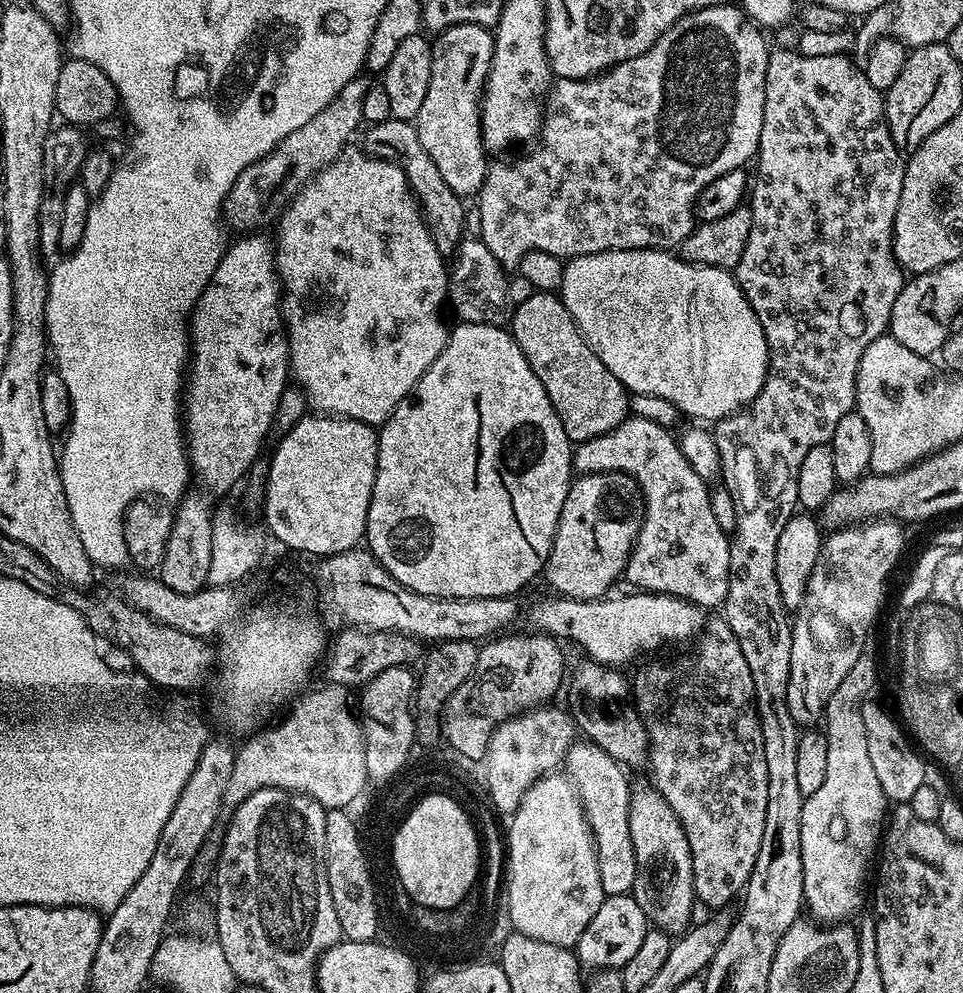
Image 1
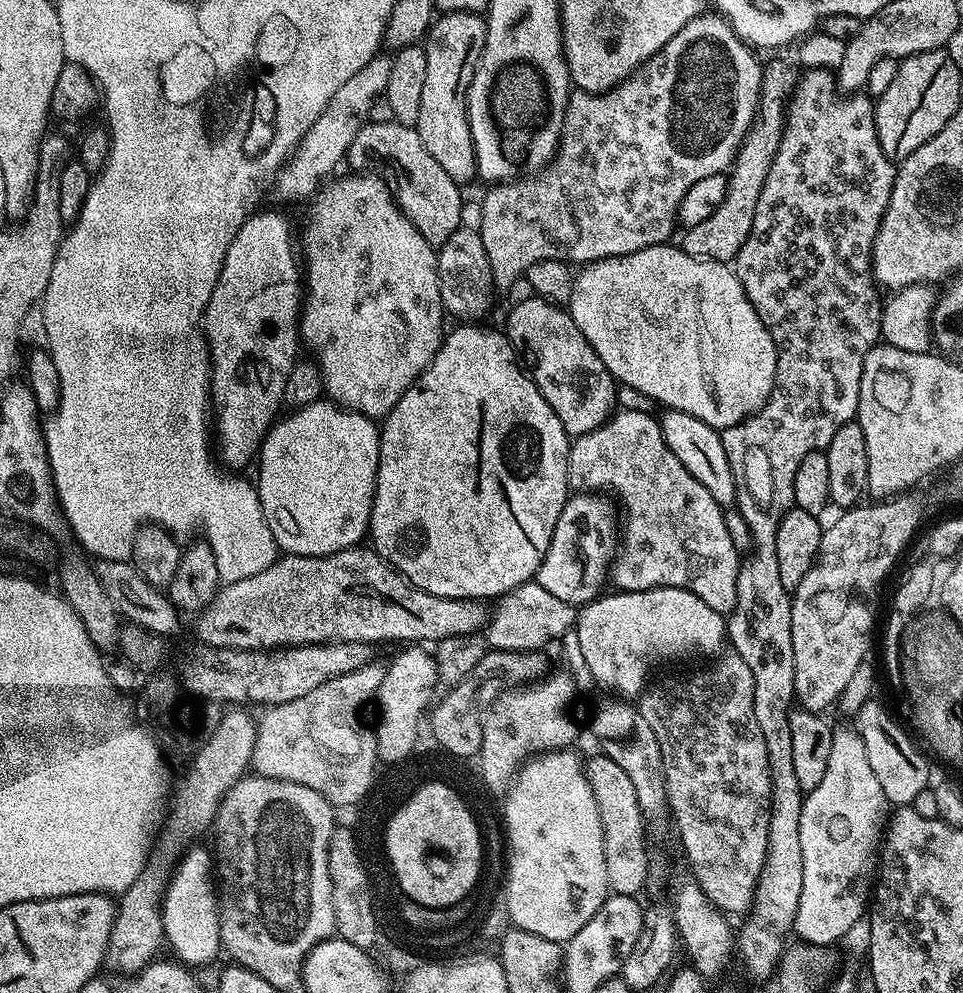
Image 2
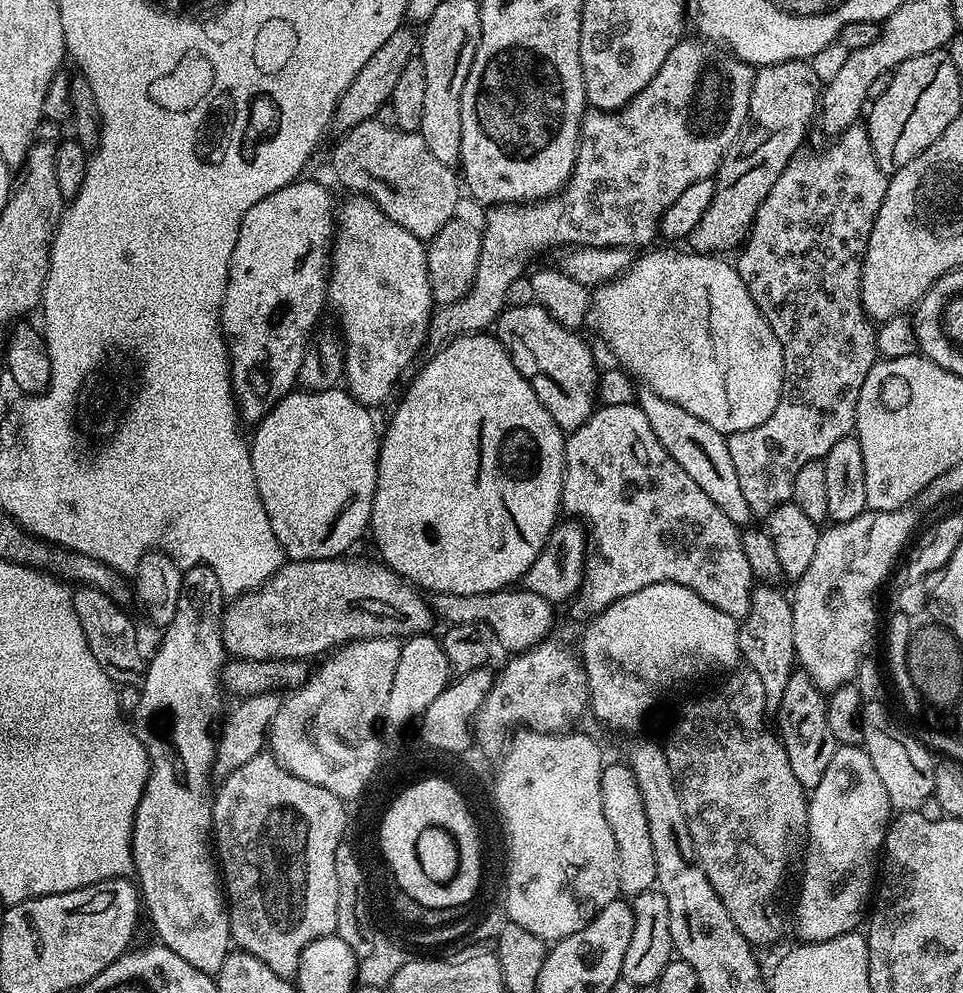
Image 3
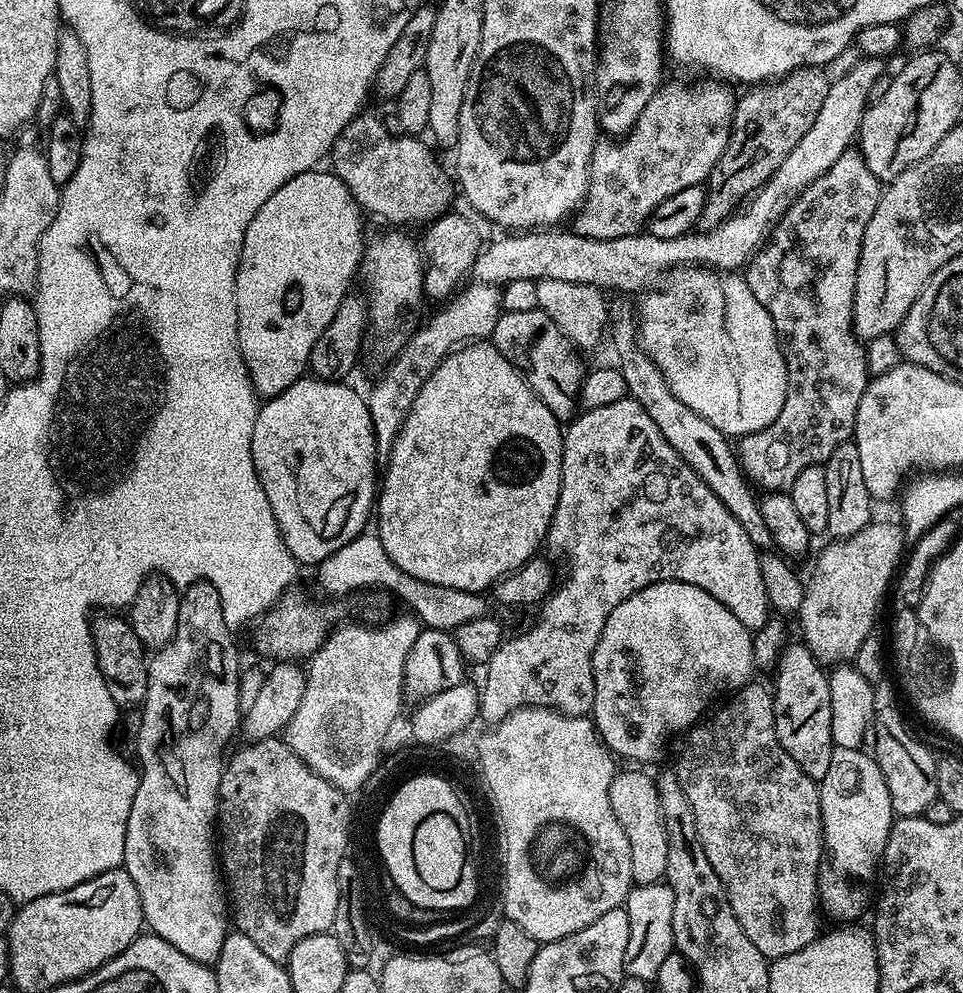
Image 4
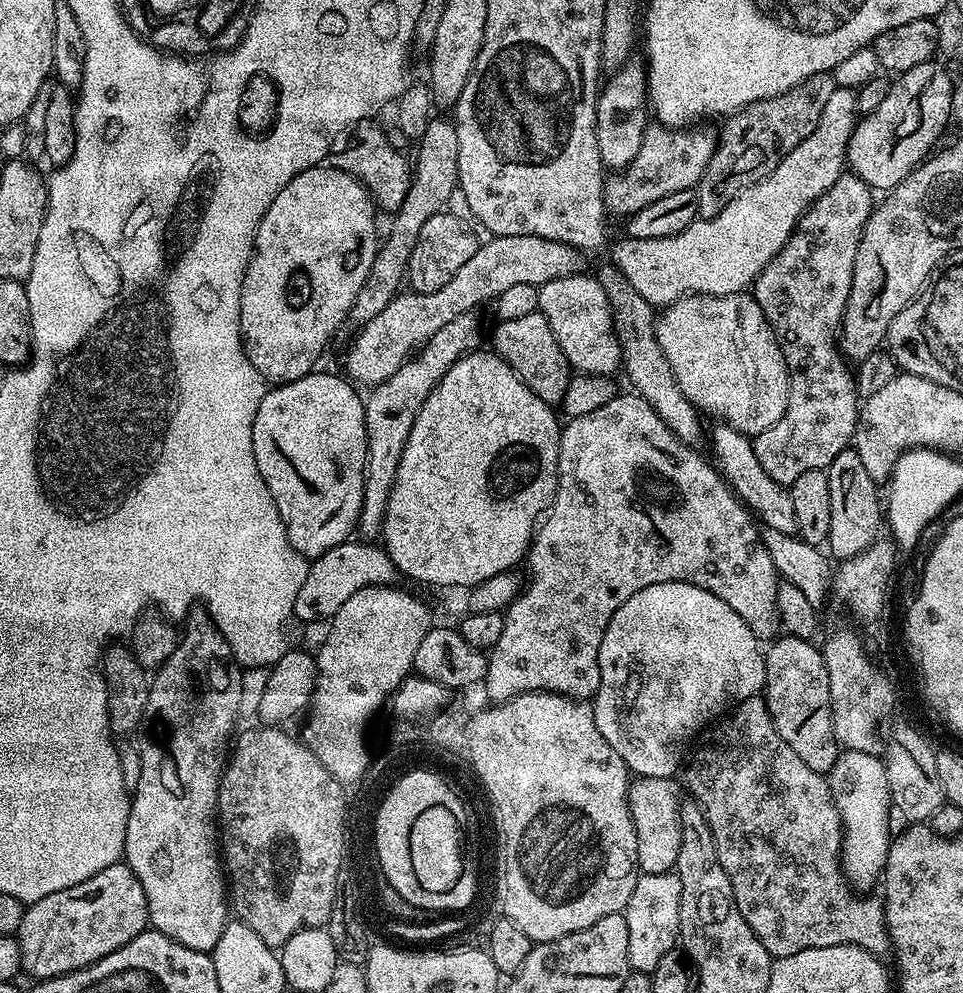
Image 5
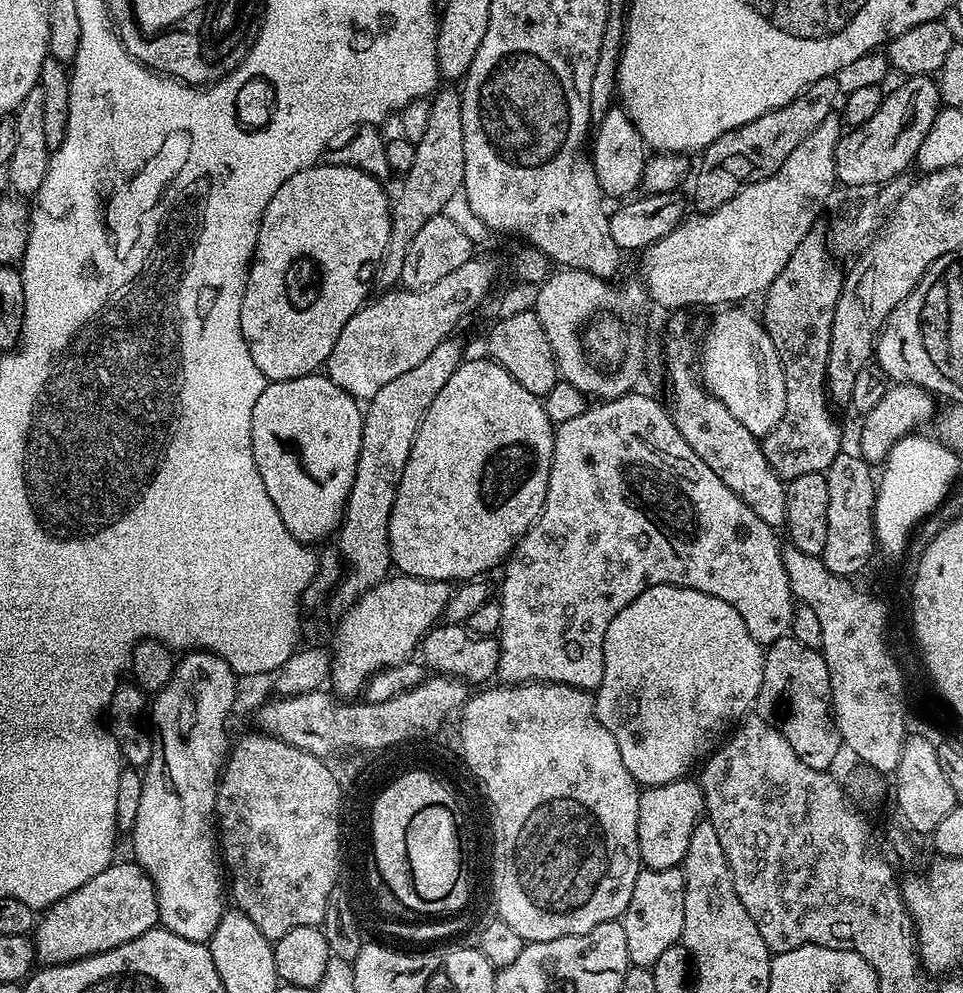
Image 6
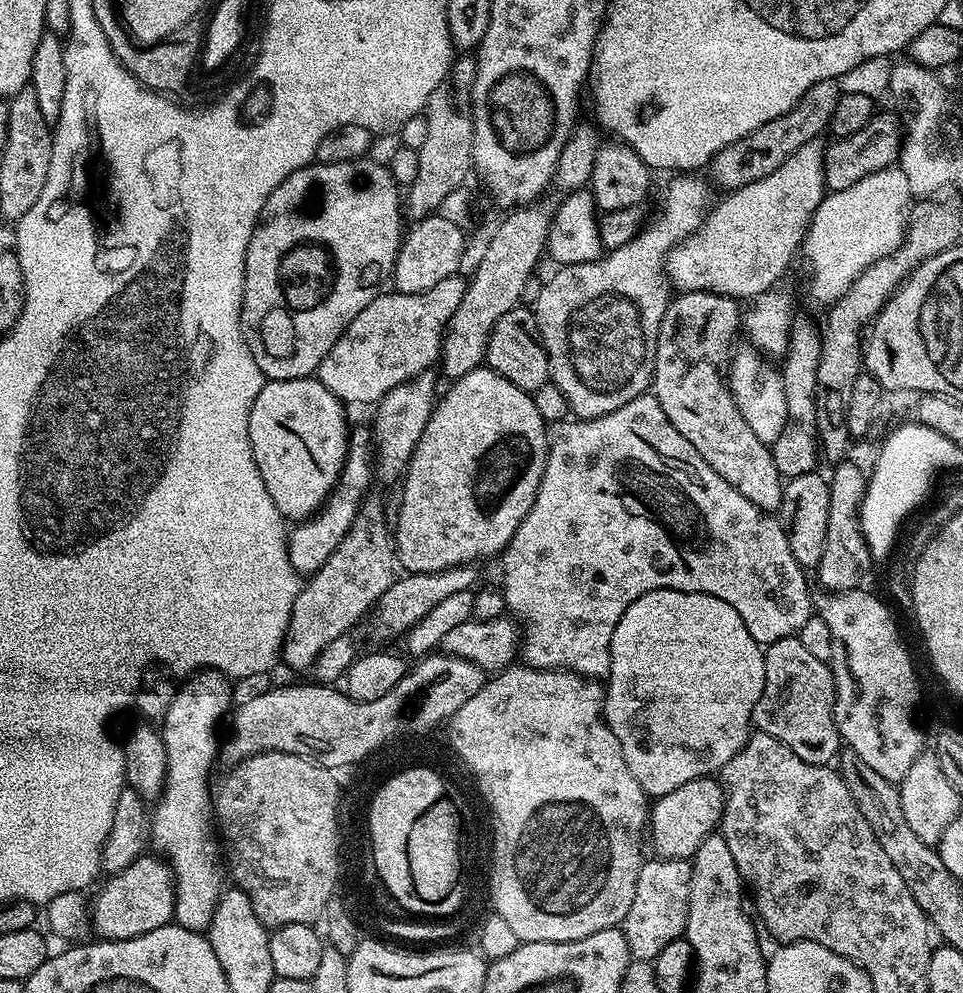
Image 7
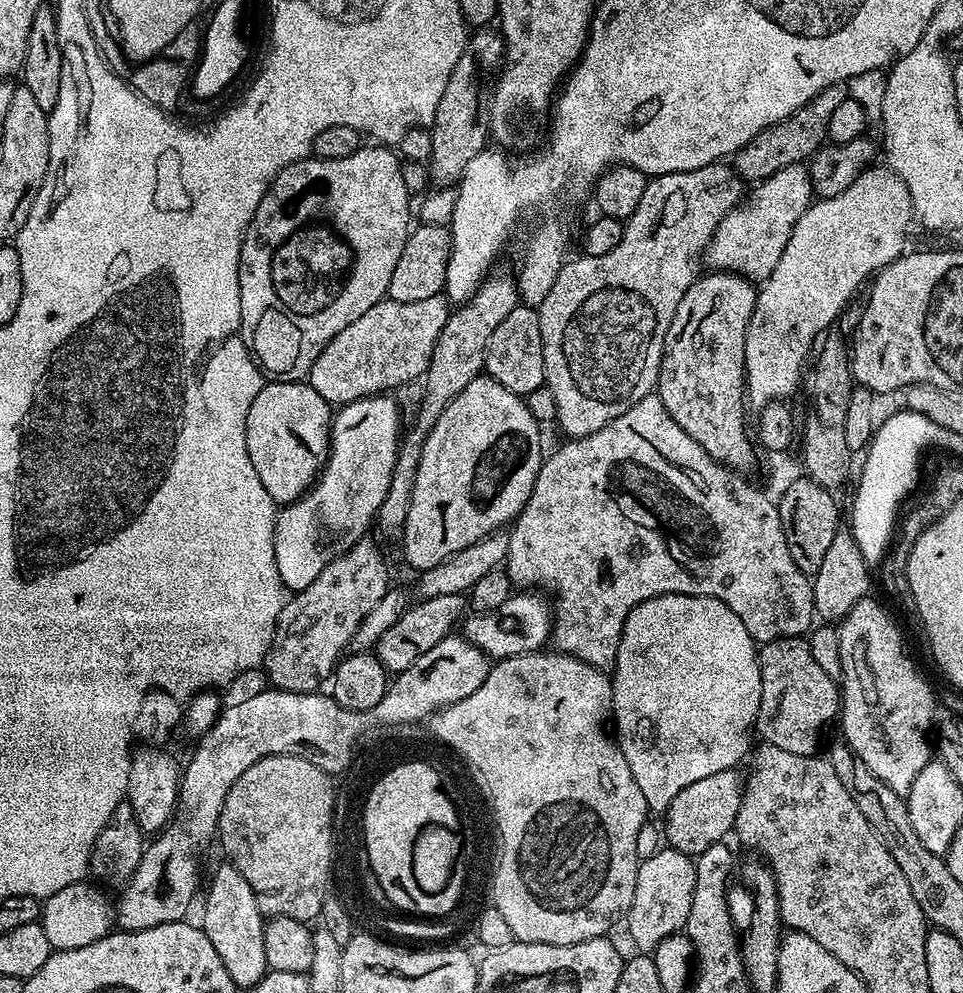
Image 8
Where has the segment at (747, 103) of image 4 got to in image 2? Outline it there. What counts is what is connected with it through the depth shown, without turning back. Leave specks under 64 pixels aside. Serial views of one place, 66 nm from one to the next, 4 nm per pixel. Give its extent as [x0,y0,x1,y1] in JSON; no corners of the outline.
[682,59,802,262]

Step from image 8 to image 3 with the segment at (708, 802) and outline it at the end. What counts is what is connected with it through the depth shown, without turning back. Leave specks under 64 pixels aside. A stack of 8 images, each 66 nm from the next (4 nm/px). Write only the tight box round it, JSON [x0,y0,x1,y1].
[600,762,656,897]

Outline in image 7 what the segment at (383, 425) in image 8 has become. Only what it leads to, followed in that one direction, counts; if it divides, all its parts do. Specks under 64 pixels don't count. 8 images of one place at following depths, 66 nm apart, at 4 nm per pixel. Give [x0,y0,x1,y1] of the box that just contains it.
[287,428,374,574]

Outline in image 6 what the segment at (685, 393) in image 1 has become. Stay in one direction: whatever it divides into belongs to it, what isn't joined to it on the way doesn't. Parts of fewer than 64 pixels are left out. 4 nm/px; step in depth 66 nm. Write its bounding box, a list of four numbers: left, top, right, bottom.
[698,306,786,438]

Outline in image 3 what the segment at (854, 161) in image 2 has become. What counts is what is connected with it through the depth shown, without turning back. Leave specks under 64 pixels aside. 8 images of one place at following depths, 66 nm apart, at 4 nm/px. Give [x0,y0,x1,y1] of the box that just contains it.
[727,123,890,710]

